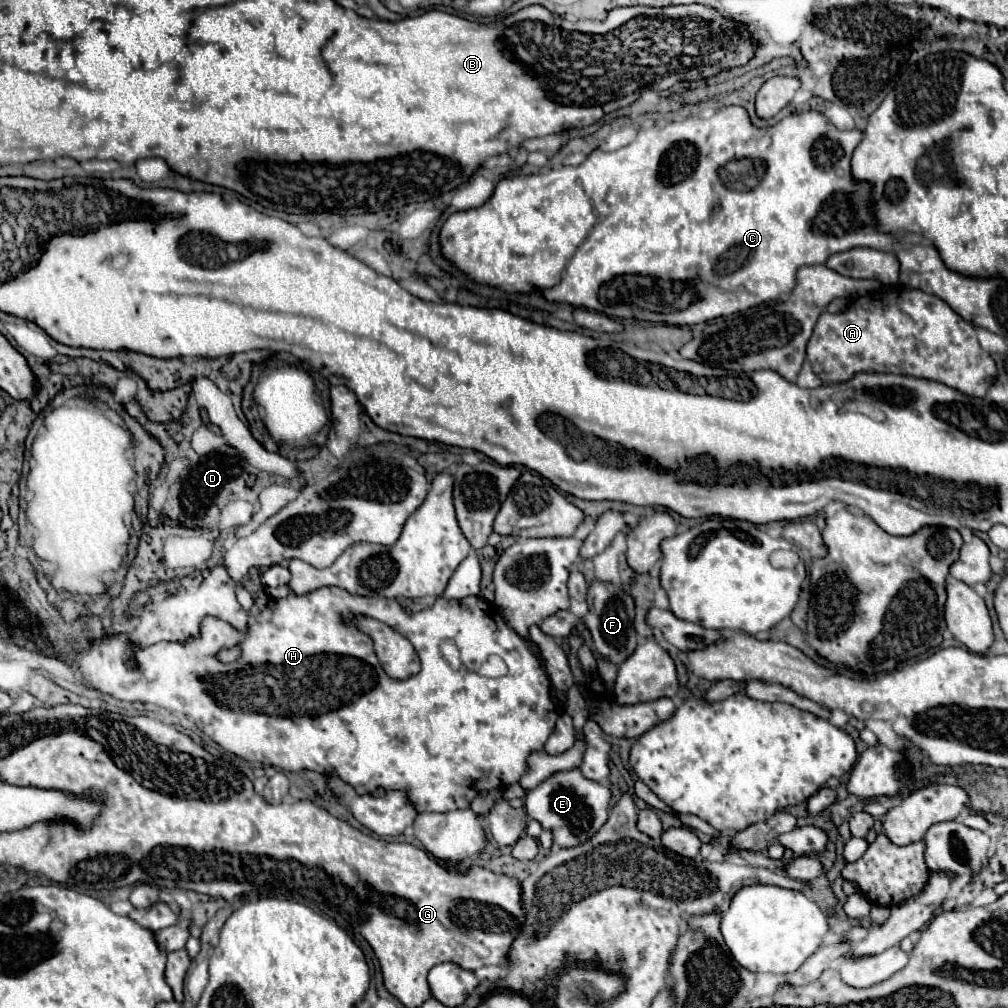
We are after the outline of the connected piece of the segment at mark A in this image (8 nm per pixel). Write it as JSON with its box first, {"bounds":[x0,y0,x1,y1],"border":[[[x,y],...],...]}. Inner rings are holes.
{"bounds":[807,289,997,397],"border":[[[889,289],[885,293],[879,293],[879,295],[865,295],[865,297],[859,297],[857,301],[853,301],[843,313],[837,313],[837,315],[831,315],[831,313],[823,313],[813,329],[813,335],[807,343],[807,361],[809,365],[813,367],[813,373],[823,381],[823,383],[841,383],[841,381],[847,381],[851,379],[855,373],[897,373],[897,375],[911,375],[911,377],[921,377],[921,379],[931,379],[931,381],[939,381],[939,383],[945,383],[965,395],[971,395],[971,397],[985,397],[991,389],[991,385],[995,383],[997,379],[997,365],[993,361],[993,357],[979,345],[977,341],[977,333],[975,333],[975,327],[967,321],[963,321],[943,299],[935,297],[935,295],[929,295],[925,291],[919,291],[919,289]]]}

